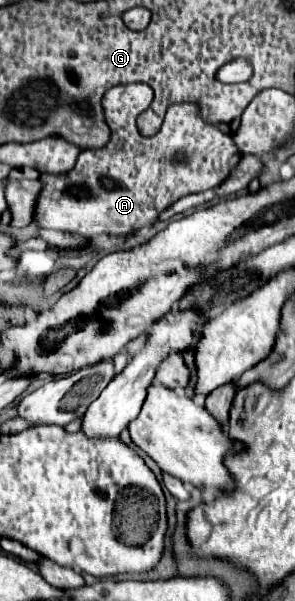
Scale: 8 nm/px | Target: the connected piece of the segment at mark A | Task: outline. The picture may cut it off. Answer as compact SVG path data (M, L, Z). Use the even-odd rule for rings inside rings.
M143 83L117 85L103 95L103 113L111 129L111 139L101 149L81 151L71 171L59 173L59 175L45 173L39 177L43 183L43 189L39 191L37 205L33 211L33 223L37 227L79 233L87 239L101 233L123 237L137 229L153 225L159 213L167 209L171 203L175 203L177 199L189 193L201 193L201 191L213 189L223 179L227 179L227 173L237 165L237 161L241 159L241 153L239 149L235 149L231 135L225 135L213 125L201 121L195 105L185 105L185 103L171 105L161 129L155 135L143 137L139 133L135 119L149 107L153 98L153 90Z

